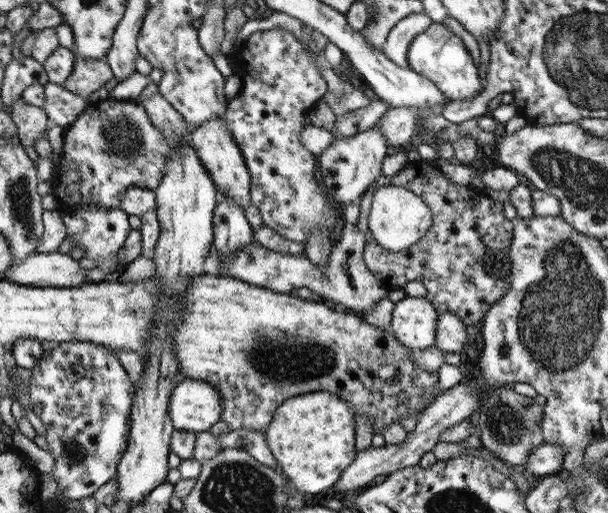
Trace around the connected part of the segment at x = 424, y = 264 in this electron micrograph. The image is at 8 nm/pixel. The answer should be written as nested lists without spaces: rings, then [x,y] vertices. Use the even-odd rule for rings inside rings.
[[[428,161],[408,163],[400,169],[394,177],[384,177],[382,174],[370,183],[368,190],[359,198],[360,212],[355,226],[365,235],[363,251],[363,263],[366,269],[376,277],[379,284],[385,289],[402,288],[408,281],[420,281],[427,289],[426,299],[434,306],[439,314],[449,311],[465,325],[480,322],[483,315],[491,305],[500,299],[509,288],[511,260],[509,259],[509,247],[512,237],[512,224],[502,215],[502,203],[490,200],[485,191],[478,191],[469,186],[456,185],[442,172],[438,172]],[[382,186],[395,186],[406,188],[416,195],[431,213],[430,227],[425,234],[409,248],[392,252],[380,247],[370,235],[367,228],[367,217],[372,194]]]

